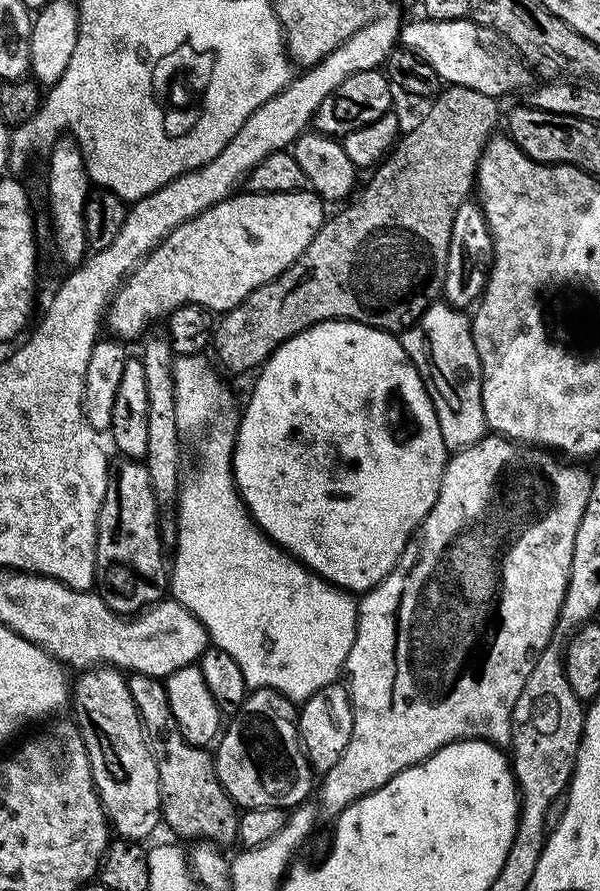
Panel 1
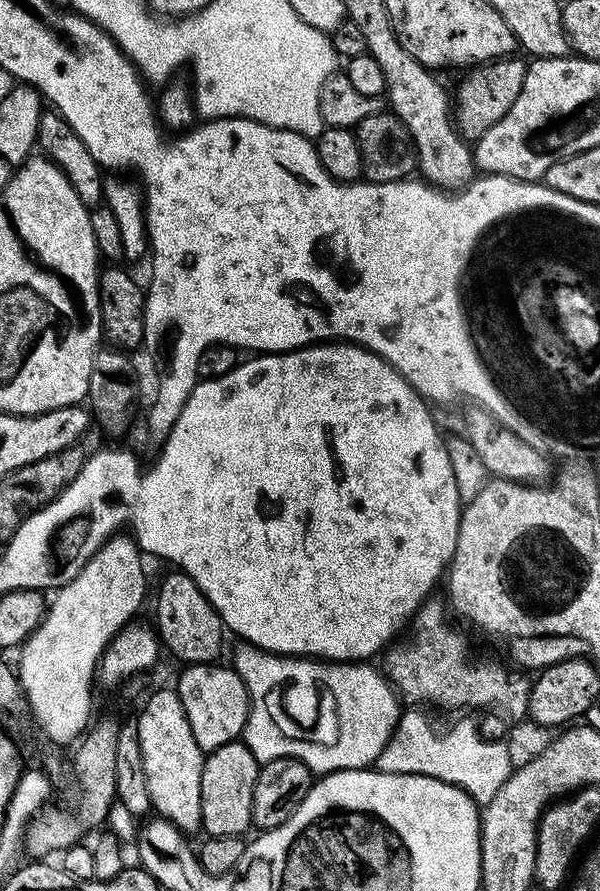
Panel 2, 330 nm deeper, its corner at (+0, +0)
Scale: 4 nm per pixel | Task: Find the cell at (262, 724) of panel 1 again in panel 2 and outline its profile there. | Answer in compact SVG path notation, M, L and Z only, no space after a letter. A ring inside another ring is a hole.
M233 742L215 748L204 757L204 769L201 776L201 822L200 828L208 836L239 836L245 835L247 828L253 827L252 803L254 802L254 786L258 782L261 761L254 758L254 754L243 742Z

